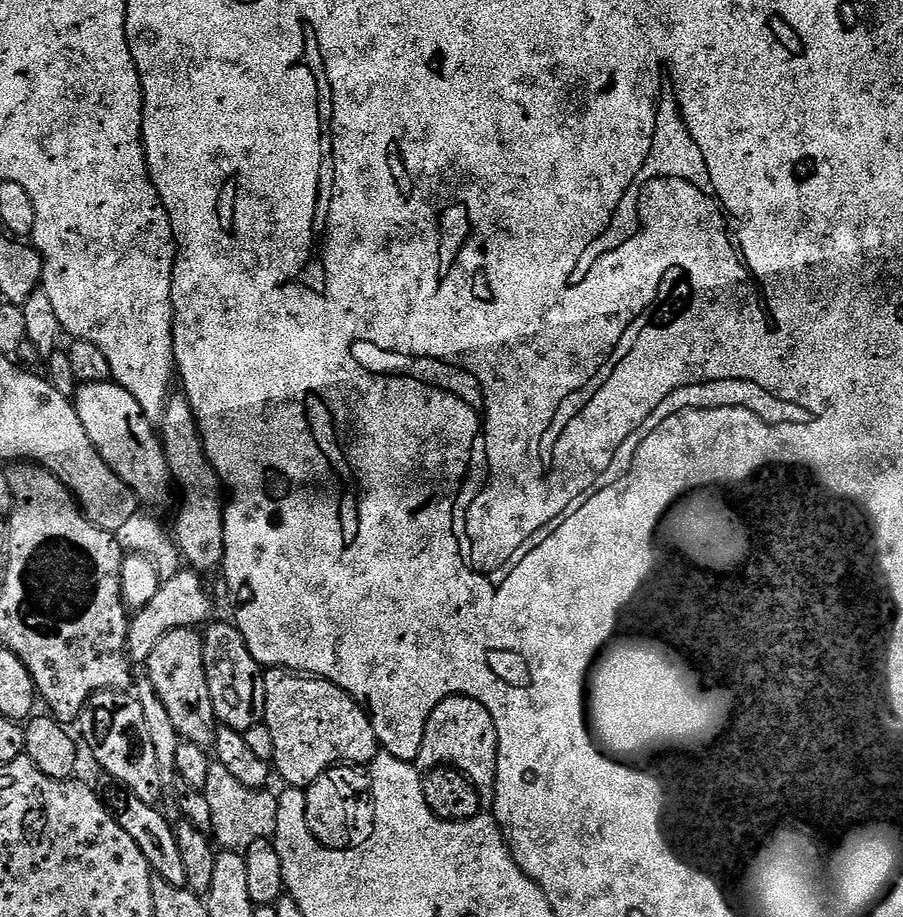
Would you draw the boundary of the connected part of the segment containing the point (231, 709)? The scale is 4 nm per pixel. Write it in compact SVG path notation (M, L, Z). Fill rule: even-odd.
M235 623L212 624L203 629L206 682L210 686L210 702L214 702L214 714L223 727L243 734L250 726L261 723L266 710L266 682L263 664L259 664L246 646L240 629Z

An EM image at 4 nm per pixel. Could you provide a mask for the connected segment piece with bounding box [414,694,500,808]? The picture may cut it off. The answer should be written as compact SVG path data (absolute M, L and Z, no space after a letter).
M461 694L441 697L427 719L422 746L414 761L422 772L453 767L470 778L479 792L481 805L490 808L496 799L498 734L493 715L484 704Z

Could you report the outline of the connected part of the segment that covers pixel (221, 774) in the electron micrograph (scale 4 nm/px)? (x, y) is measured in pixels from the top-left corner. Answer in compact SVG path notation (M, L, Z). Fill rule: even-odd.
M218 762L210 766L210 775L206 777L203 788L206 802L210 802L212 819L211 835L221 849L230 852L246 850L254 842L275 837L278 822L278 802L273 793L258 788L247 788Z

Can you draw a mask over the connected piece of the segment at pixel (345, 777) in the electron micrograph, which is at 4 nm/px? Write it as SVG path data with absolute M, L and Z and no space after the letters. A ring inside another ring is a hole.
M343 763L327 768L304 793L306 822L319 844L328 848L358 848L374 834L376 825L376 803L372 801L372 777L363 767Z

